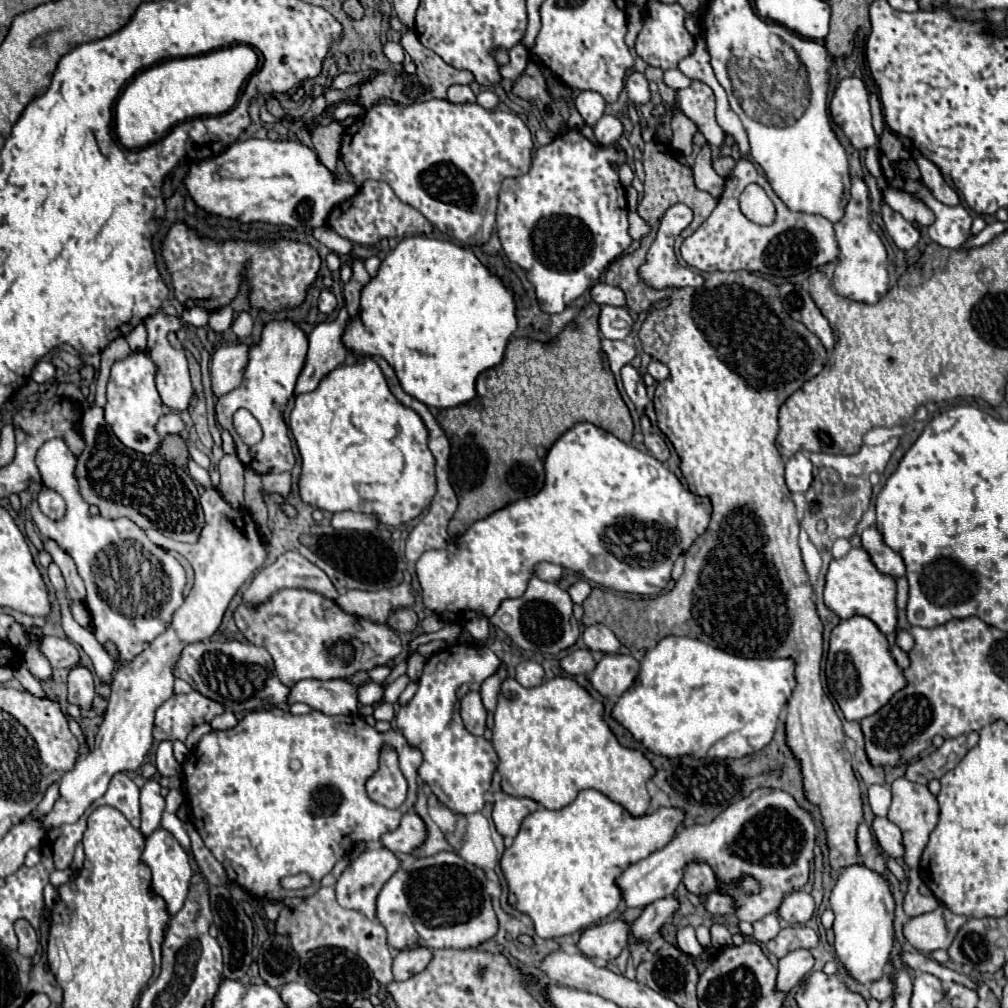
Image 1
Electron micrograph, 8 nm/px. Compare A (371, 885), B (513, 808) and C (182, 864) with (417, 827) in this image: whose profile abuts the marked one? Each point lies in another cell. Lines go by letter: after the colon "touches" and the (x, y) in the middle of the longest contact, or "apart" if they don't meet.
A: touches (389, 848)
B: apart
C: apart

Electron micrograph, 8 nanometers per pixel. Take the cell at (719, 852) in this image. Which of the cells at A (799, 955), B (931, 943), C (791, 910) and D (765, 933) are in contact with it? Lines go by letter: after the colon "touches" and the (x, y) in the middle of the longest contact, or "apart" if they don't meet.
A: apart
B: apart
C: touches (786, 896)
D: touches (765, 916)

